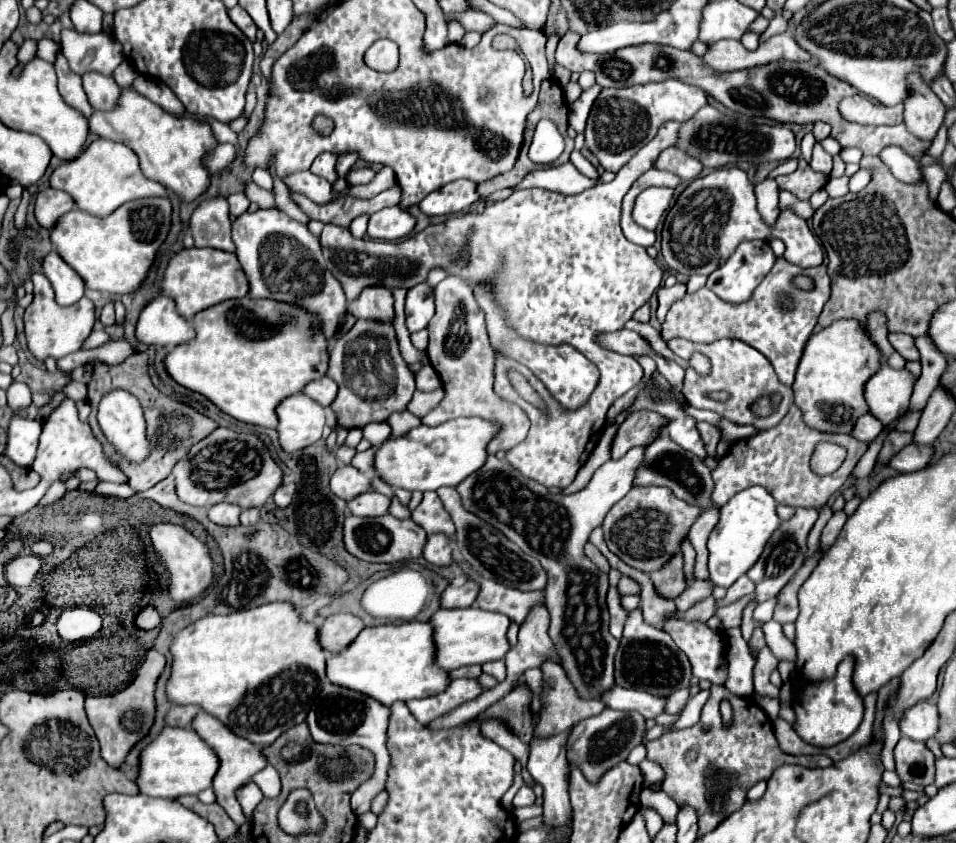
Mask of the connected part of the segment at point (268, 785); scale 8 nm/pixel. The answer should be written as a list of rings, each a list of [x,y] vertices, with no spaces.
[[[270,764],[262,772],[258,772],[254,776],[254,784],[258,788],[262,788],[264,798],[274,798],[274,796],[280,794],[280,776],[278,776],[278,772]]]

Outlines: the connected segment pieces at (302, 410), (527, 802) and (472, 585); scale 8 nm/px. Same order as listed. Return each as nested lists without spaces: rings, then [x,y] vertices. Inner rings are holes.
[[[298,392],[288,396],[276,408],[280,446],[286,452],[302,450],[322,438],[324,410],[318,402]]]
[[[522,786],[522,788],[516,792],[516,796],[514,796],[512,804],[514,804],[516,808],[518,808],[518,806],[532,806],[532,804],[534,804],[534,800],[536,800],[534,790],[532,790],[532,788]]]
[[[468,580],[464,586],[460,588],[454,588],[454,586],[448,586],[444,592],[442,592],[442,608],[468,608],[476,602],[478,598],[478,592],[480,592],[480,586],[474,582],[474,580]]]

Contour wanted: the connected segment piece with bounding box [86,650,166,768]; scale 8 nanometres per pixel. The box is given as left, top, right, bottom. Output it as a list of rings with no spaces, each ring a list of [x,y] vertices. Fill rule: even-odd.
[[[150,650],[146,654],[144,664],[138,668],[136,680],[122,692],[114,696],[88,696],[86,698],[86,714],[100,742],[100,756],[112,766],[120,768],[128,756],[128,752],[150,732],[156,716],[156,700],[154,690],[156,682],[166,666],[166,656],[158,650]]]

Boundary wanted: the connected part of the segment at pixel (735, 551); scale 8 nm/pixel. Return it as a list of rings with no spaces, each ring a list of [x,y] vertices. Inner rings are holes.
[[[750,486],[738,492],[734,498],[730,498],[722,506],[720,522],[716,524],[708,540],[710,580],[716,586],[730,588],[742,574],[746,574],[754,566],[754,562],[760,558],[766,542],[778,530],[778,526],[780,526],[780,518],[776,514],[776,500],[766,488]]]

